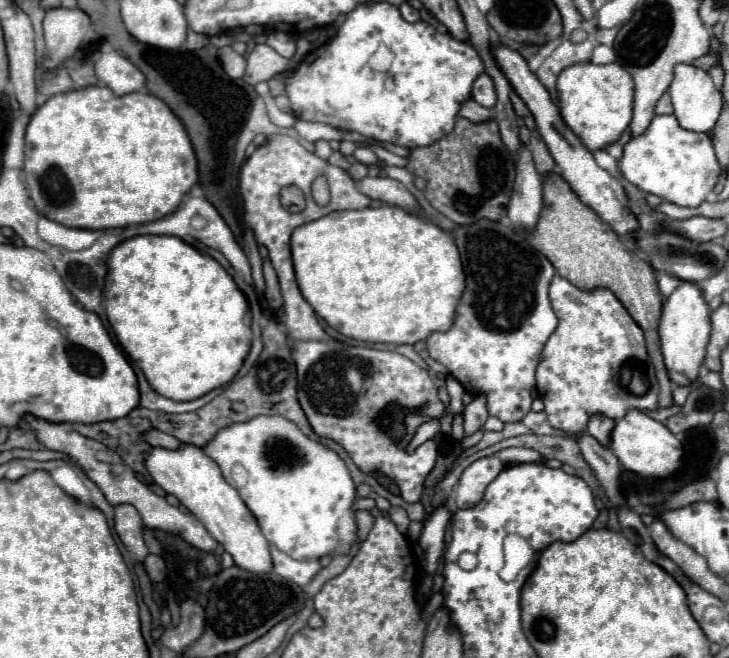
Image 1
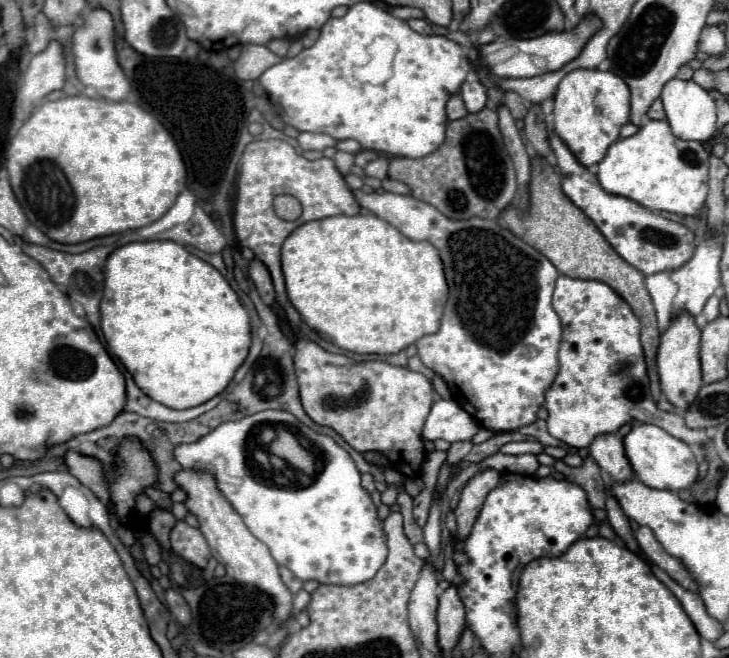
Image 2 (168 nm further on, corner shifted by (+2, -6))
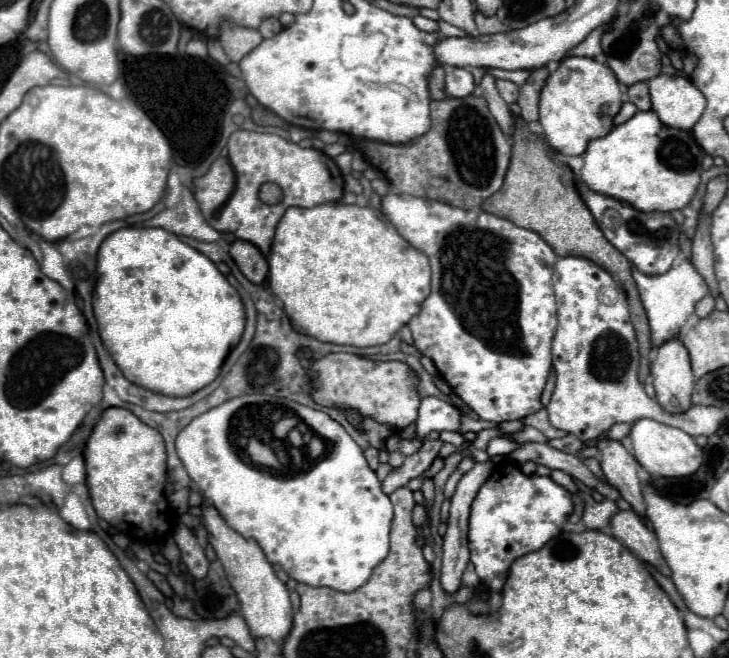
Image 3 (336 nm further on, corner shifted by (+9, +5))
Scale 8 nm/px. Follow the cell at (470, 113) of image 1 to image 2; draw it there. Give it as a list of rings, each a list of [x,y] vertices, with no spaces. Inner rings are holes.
[[[451,95],[447,101],[447,117],[449,119],[461,119],[465,115],[467,115],[467,109],[465,109],[461,95]]]

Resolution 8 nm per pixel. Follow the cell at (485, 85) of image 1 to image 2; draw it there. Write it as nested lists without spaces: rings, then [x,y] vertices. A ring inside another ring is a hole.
[[[465,81],[461,85],[461,97],[465,101],[465,107],[469,113],[477,113],[485,107],[487,101],[487,89],[481,81]]]

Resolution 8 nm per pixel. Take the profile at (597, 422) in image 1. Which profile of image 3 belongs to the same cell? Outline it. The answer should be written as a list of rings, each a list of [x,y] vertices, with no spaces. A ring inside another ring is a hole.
[[[602,438],[596,442],[596,448],[600,452],[600,466],[606,480],[620,490],[622,498],[630,502],[638,514],[644,514],[642,486],[636,476],[638,470],[636,458],[618,440]]]

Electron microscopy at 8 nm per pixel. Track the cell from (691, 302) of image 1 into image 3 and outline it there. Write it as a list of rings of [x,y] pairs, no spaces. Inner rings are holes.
[[[678,338],[666,340],[652,362],[652,378],[656,388],[656,400],[668,412],[686,412],[694,390],[694,374],[690,368],[690,356]]]

